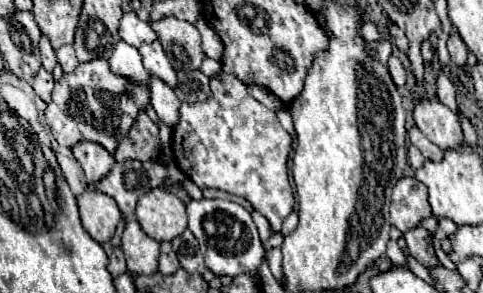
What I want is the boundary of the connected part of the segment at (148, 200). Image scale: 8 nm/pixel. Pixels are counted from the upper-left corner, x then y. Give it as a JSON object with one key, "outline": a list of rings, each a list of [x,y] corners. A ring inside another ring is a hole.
{"outline":[[[154,188],[138,200],[136,218],[142,230],[156,242],[172,240],[188,226],[184,202],[164,188]]]}

